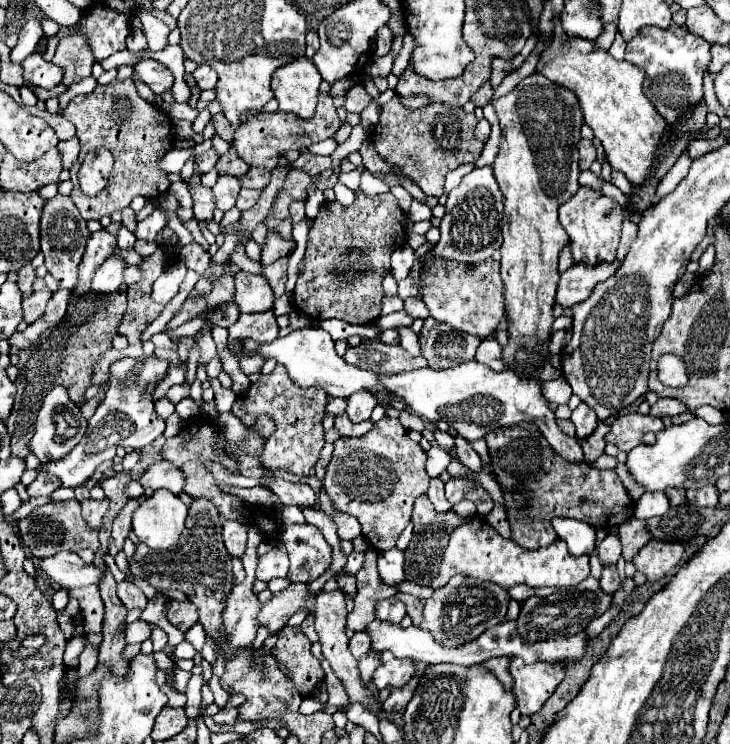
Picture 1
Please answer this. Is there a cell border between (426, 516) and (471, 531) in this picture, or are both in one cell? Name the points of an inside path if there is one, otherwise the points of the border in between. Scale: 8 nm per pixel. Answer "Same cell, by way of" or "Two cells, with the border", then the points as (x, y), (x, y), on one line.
Two cells, with the border (433, 587), (433, 581), (440, 571), (441, 561), (444, 557), (449, 537), (456, 528)

